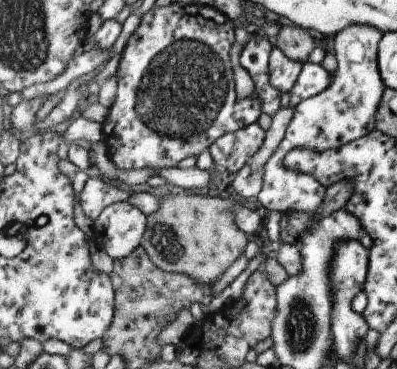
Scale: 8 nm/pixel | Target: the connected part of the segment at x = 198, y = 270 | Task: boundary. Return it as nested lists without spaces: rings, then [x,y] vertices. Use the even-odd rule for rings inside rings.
[[[167,194],[160,198],[161,208],[149,216],[147,232],[145,232],[142,247],[149,254],[152,262],[165,272],[181,273],[195,278],[199,284],[209,286],[219,280],[231,264],[244,254],[250,236],[247,235],[235,222],[235,214],[231,210],[231,204],[237,202],[235,198],[228,200],[225,198],[199,194]]]

